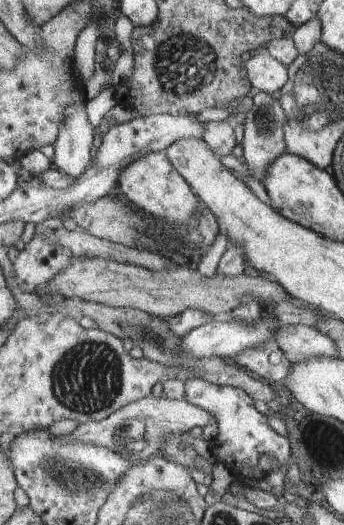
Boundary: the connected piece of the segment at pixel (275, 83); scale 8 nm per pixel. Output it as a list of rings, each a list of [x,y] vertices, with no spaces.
[[[266,50],[256,53],[244,67],[251,85],[261,92],[275,93],[281,91],[287,81],[287,66],[275,59]]]

